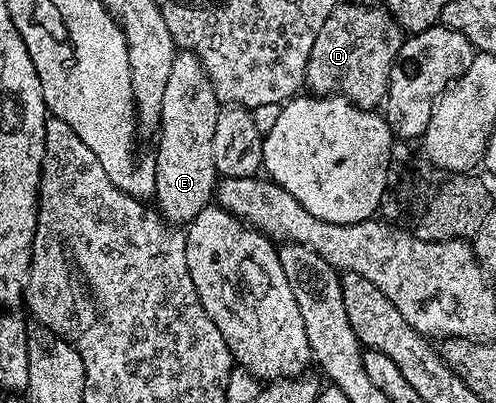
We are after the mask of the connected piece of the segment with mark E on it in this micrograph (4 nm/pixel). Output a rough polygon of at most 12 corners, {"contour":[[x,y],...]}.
{"contour":[[176,51],[155,148],[154,207],[186,226],[217,187],[219,99]]}

